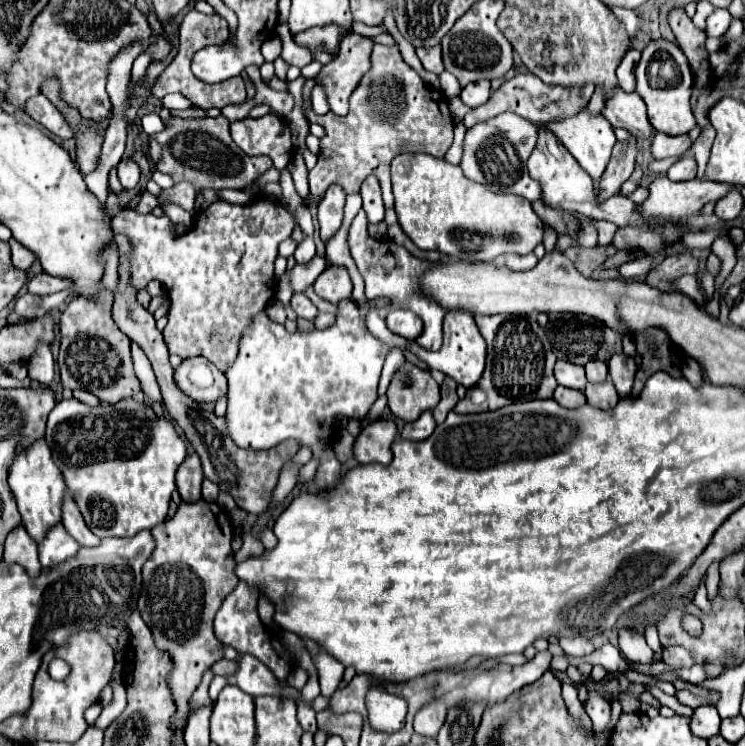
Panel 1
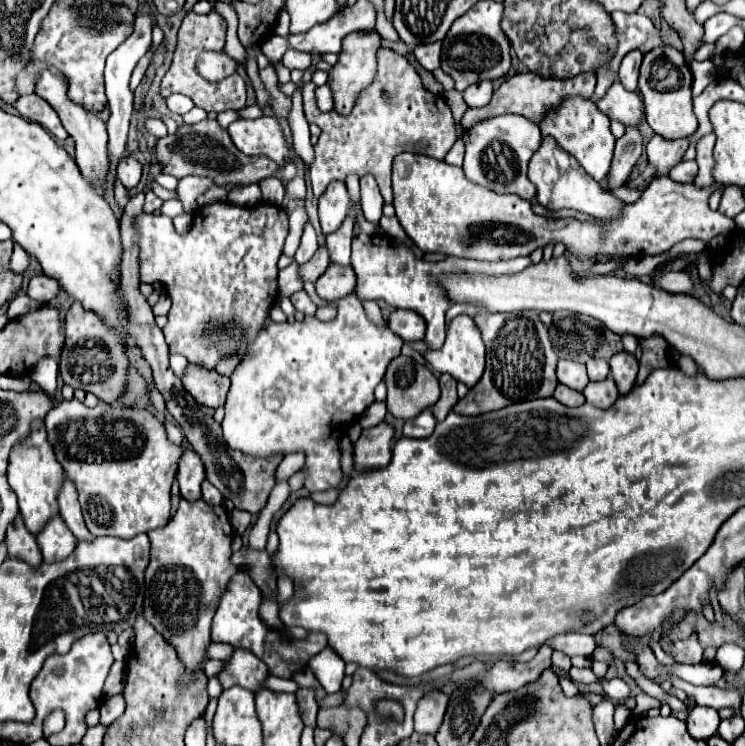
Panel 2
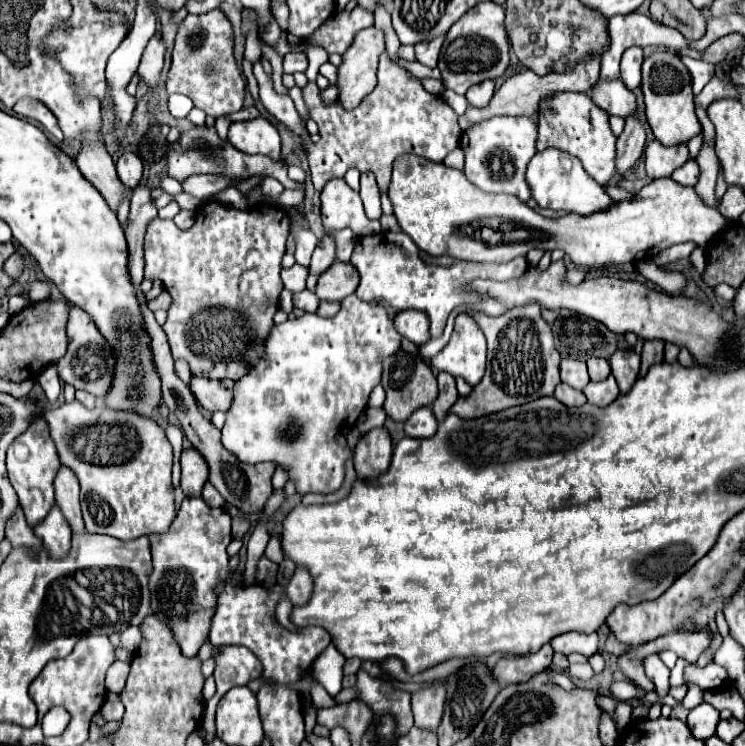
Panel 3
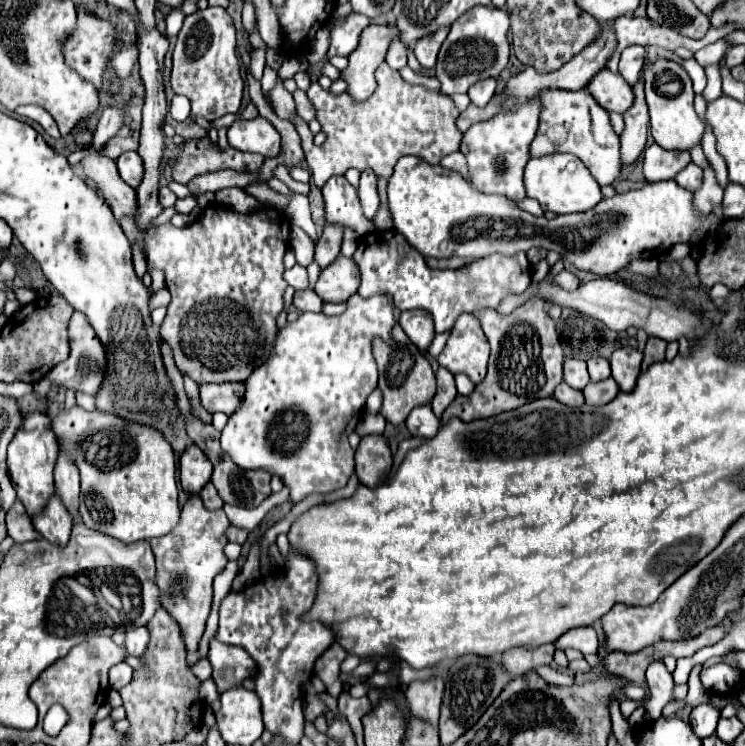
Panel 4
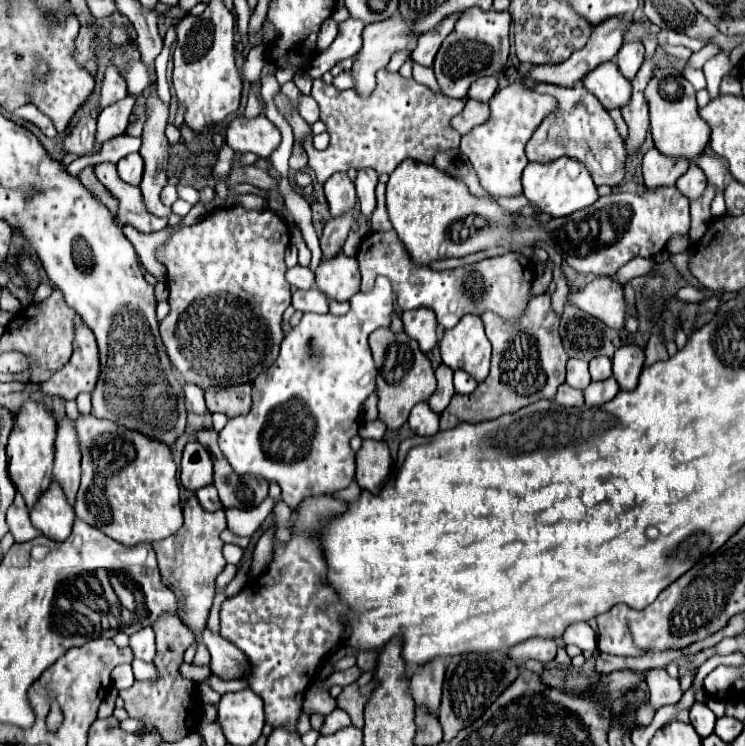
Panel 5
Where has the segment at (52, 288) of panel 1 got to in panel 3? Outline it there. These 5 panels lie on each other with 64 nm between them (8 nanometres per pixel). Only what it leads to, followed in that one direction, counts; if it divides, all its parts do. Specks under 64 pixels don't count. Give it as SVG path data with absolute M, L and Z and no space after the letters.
M34 280L32 286L30 286L30 300L32 302L40 302L40 300L48 300L50 298L50 292L52 292L52 286L50 282L42 282L42 280Z

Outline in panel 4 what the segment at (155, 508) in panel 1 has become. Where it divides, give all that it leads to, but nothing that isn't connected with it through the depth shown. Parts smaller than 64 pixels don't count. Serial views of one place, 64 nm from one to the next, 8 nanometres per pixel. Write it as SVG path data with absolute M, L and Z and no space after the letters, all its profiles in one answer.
M80 406L52 416L52 430L80 470L80 516L86 528L130 544L166 536L178 524L174 452L162 432L144 428L144 424L128 424L108 412L86 412Z

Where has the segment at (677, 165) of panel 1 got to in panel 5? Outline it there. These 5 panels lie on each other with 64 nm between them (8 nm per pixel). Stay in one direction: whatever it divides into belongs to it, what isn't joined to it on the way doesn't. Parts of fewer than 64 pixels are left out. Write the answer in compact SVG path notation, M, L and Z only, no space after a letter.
M690 164L688 172L684 176L680 176L680 180L676 182L676 188L690 200L696 200L698 196L702 196L704 188L706 188L706 176L696 164Z

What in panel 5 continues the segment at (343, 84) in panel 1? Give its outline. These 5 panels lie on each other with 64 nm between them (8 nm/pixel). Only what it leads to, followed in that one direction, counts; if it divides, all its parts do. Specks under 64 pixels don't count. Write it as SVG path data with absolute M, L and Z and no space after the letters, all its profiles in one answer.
M394 16L376 24L366 24L362 32L364 44L354 56L352 64L354 90L360 96L370 96L374 88L374 74L380 68L386 68L394 52L408 48L408 42L412 38L414 36L410 32L410 26L402 16Z

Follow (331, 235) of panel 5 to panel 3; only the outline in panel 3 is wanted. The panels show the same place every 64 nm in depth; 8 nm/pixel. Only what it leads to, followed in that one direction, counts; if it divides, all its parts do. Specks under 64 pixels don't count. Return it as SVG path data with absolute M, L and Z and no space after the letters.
M330 234L324 236L324 240L316 246L314 254L312 254L312 262L308 266L310 274L316 274L320 276L332 262L334 262L334 256L336 256L336 246L334 246L334 240Z

